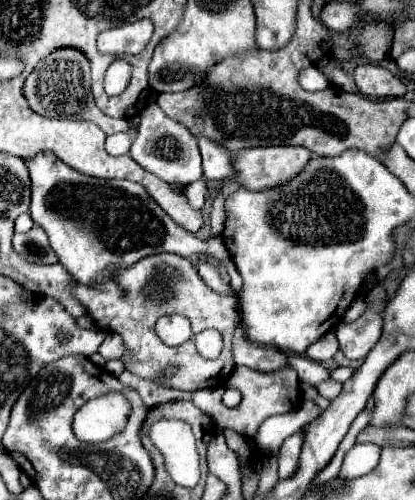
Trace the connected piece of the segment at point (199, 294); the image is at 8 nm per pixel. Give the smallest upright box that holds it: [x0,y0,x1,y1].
[71,253,239,389]

